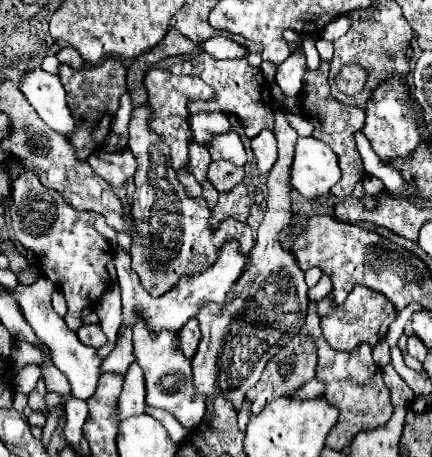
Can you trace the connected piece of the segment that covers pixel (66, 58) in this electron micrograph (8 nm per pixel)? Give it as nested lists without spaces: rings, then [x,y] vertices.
[[[66,46],[66,48],[62,48],[58,54],[58,60],[62,62],[62,64],[68,64],[68,66],[72,66],[72,68],[84,68],[84,58],[80,56],[80,52],[76,50],[76,48],[72,48],[72,46]]]

